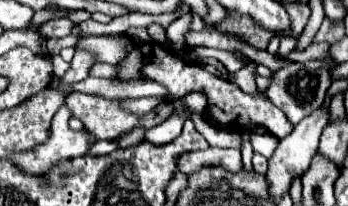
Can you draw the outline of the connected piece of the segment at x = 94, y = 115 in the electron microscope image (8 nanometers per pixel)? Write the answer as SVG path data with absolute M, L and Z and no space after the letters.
M75 92L75 94L71 94L71 96L67 98L67 106L71 108L73 116L77 116L77 118L83 122L83 126L85 126L89 132L93 132L99 140L117 140L117 138L121 138L123 134L127 134L127 132L129 132L131 128L135 128L135 126L143 126L145 130L149 130L149 128L153 128L153 126L165 122L165 120L175 112L173 102L163 102L163 104L159 104L155 110L147 112L145 116L135 116L133 112L129 112L129 110L125 110L125 108L121 106L121 100L107 100L107 98L93 96L93 94L85 94L85 92Z

